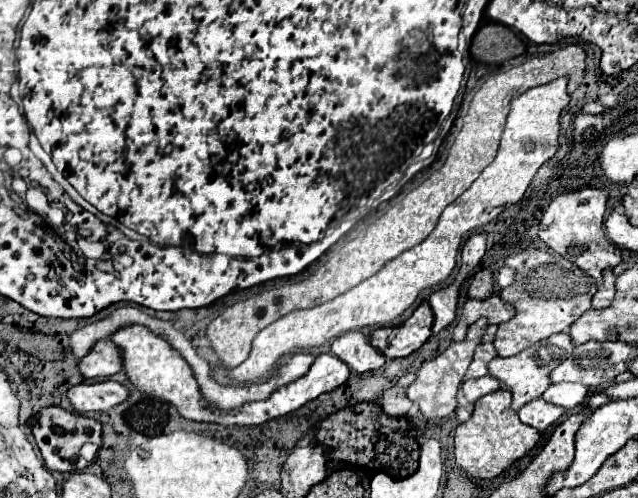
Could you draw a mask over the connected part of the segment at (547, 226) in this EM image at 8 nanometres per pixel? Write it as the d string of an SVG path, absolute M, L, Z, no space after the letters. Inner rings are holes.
M581 189L581 191L569 191L557 195L547 211L541 217L539 223L539 239L547 243L549 249L559 253L561 257L573 261L577 267L581 267L587 275L601 281L601 273L607 267L615 267L621 263L621 249L613 245L603 231L603 217L607 209L607 191L605 189Z

